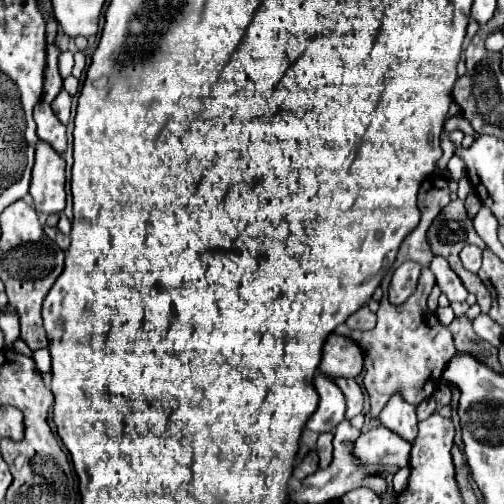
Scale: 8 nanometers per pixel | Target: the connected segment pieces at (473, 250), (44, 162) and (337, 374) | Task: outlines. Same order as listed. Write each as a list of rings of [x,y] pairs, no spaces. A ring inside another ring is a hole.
[[[468,244],[460,252],[460,260],[462,260],[466,270],[478,272],[480,270],[480,262],[482,262],[482,250],[478,246],[474,246],[474,244]]]
[[[46,142],[36,144],[36,162],[32,168],[32,184],[30,196],[34,198],[36,212],[42,214],[60,214],[66,206],[66,162],[54,152],[54,148]]]
[[[330,334],[318,368],[328,378],[356,378],[362,370],[362,350],[354,344],[354,340]]]

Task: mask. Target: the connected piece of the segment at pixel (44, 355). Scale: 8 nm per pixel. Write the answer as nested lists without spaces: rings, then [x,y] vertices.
[[[46,348],[34,352],[34,362],[36,362],[36,366],[38,366],[42,372],[50,372],[50,370],[52,370],[52,368],[50,368],[50,352],[46,352]]]

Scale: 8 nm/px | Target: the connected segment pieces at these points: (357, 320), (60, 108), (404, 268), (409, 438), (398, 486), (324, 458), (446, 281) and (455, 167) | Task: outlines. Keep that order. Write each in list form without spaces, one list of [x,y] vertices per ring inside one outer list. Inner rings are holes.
[[[362,306],[346,320],[346,326],[352,330],[372,330],[376,326],[376,314],[372,314],[368,306]]]
[[[66,88],[60,90],[60,94],[54,98],[52,102],[52,110],[54,114],[58,116],[58,120],[62,124],[68,124],[68,118],[70,118],[70,108],[72,108],[72,96],[66,92]]]
[[[404,262],[402,266],[396,268],[390,282],[390,304],[400,306],[412,296],[420,278],[420,270],[422,266],[416,262]]]
[[[400,396],[390,398],[390,404],[386,404],[386,408],[380,414],[380,422],[382,422],[382,426],[396,432],[406,442],[414,444],[414,440],[418,436],[416,408],[406,404]]]
[[[402,468],[402,470],[398,470],[398,472],[394,474],[394,480],[392,480],[392,484],[394,484],[394,490],[396,490],[398,494],[400,494],[402,490],[406,490],[408,476],[410,476],[410,468]]]
[[[325,432],[319,435],[316,445],[316,451],[318,454],[318,458],[320,458],[320,468],[324,468],[324,466],[328,466],[330,464],[330,460],[332,460],[333,454],[333,433]]]
[[[434,256],[434,260],[430,262],[430,270],[434,272],[442,294],[446,294],[450,302],[454,300],[464,302],[468,298],[468,290],[464,288],[462,280],[458,280],[458,274],[446,264],[446,260],[442,260],[440,256]]]
[[[458,156],[450,158],[450,162],[448,162],[448,174],[450,174],[450,178],[454,182],[458,182],[458,180],[462,180],[466,176],[466,168],[464,168],[464,164],[462,164],[462,160]]]

